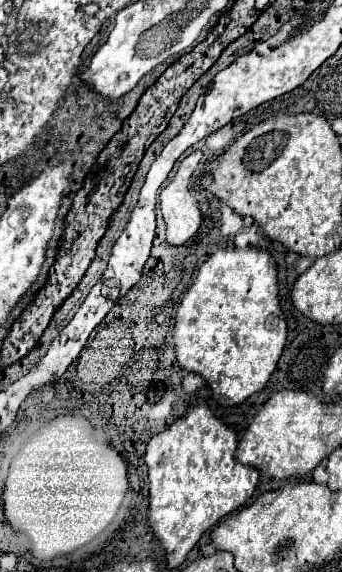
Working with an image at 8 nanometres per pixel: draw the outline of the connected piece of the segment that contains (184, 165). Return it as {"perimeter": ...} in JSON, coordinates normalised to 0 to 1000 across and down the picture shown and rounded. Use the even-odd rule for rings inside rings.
{"perimeter":[[[564,264],[558,271],[547,271],[529,281],[512,309],[482,323],[465,341],[465,365],[488,393],[494,428],[541,428],[588,400],[594,379],[582,365],[582,348],[558,330],[558,316],[582,281],[588,264]]]}

